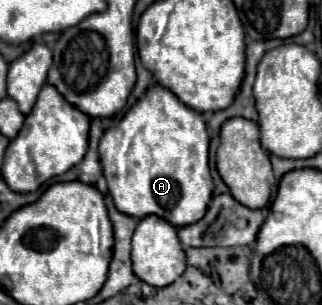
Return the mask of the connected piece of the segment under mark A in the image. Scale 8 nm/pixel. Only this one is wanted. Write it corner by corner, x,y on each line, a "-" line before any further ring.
151,86
123,116
123,120
105,130
99,140
99,158
108,194
119,212
135,218
155,214
173,226
189,226
203,218
213,192
209,174
209,134
199,112
191,110
163,86

